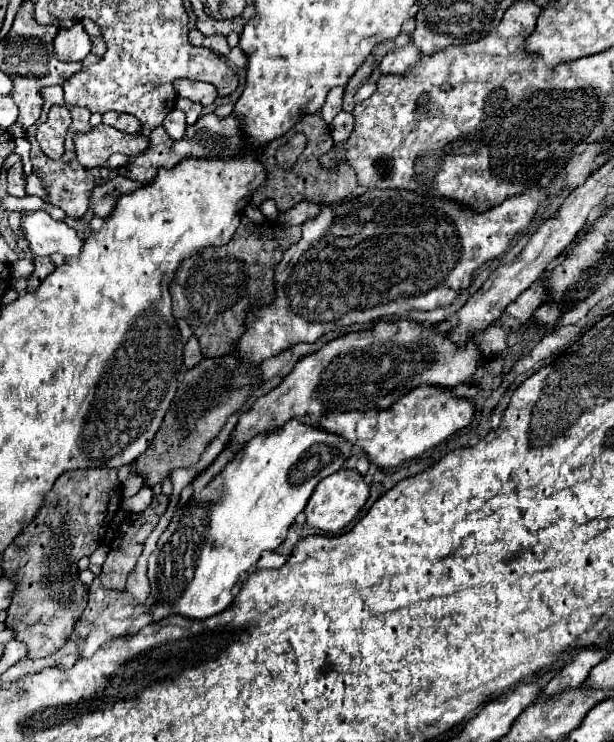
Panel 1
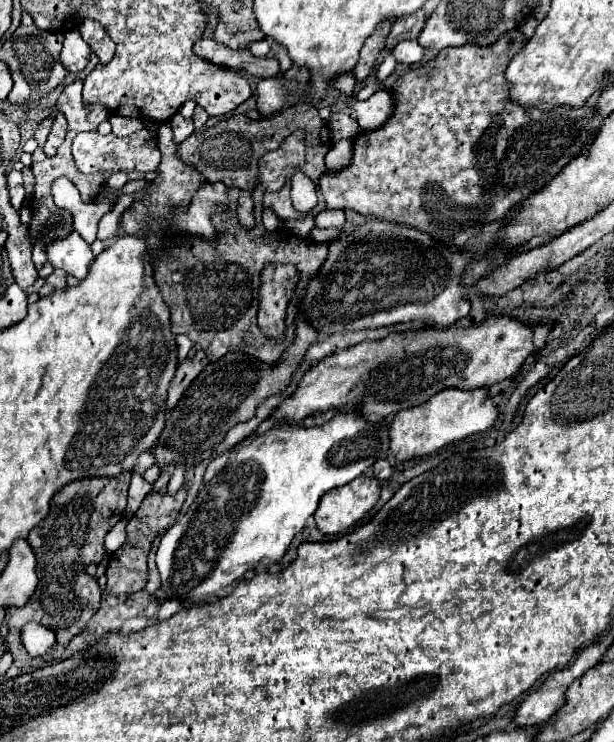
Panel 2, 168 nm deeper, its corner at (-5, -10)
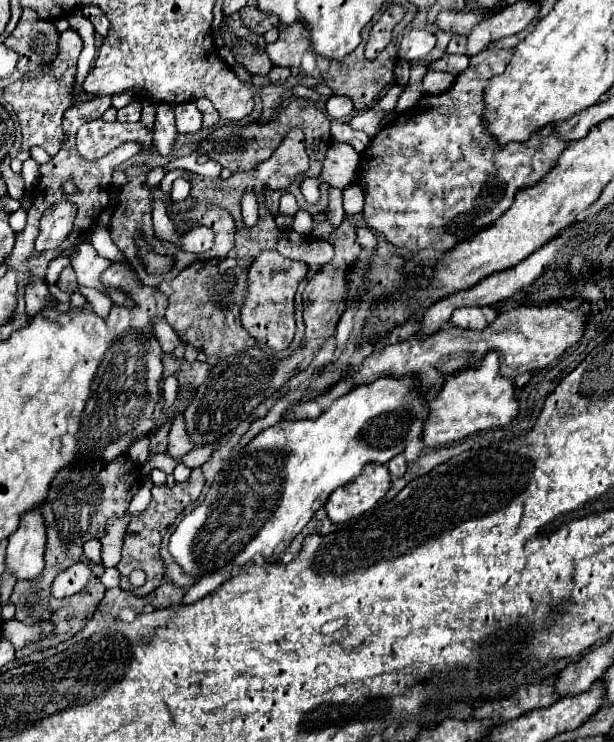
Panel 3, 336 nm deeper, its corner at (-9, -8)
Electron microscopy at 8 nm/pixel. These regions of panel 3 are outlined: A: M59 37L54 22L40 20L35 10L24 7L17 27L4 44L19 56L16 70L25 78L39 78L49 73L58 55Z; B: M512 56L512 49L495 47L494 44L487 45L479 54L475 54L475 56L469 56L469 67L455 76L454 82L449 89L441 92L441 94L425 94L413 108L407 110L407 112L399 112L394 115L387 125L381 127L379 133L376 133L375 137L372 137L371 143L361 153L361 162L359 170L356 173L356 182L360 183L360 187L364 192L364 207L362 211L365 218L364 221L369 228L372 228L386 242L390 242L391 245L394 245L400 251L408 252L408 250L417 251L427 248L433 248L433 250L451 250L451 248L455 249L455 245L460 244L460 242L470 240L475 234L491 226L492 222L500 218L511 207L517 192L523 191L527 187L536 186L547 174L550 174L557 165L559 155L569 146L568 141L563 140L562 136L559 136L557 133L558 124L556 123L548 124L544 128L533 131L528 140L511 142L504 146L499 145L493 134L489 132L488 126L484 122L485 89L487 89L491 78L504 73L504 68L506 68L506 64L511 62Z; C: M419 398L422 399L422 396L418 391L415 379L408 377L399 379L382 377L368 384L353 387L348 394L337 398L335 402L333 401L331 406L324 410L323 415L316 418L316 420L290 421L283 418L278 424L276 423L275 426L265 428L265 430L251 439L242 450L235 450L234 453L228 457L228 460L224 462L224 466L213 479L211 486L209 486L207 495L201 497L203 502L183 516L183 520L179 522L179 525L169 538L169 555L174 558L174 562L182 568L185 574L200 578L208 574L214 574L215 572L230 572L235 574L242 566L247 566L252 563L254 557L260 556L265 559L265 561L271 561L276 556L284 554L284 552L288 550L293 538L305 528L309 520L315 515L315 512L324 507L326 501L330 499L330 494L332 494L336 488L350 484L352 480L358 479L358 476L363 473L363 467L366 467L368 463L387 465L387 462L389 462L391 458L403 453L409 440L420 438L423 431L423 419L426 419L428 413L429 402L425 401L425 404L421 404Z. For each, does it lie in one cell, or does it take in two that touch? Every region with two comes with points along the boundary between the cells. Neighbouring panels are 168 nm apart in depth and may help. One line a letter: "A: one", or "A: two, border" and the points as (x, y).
A: one
B: one
C: one

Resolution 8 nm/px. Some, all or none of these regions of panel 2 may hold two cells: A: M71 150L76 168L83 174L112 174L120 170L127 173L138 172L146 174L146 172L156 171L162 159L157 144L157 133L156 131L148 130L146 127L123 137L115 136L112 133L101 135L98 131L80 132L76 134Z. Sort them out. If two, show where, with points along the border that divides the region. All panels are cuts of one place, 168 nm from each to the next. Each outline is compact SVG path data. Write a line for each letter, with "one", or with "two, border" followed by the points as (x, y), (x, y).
A: one

